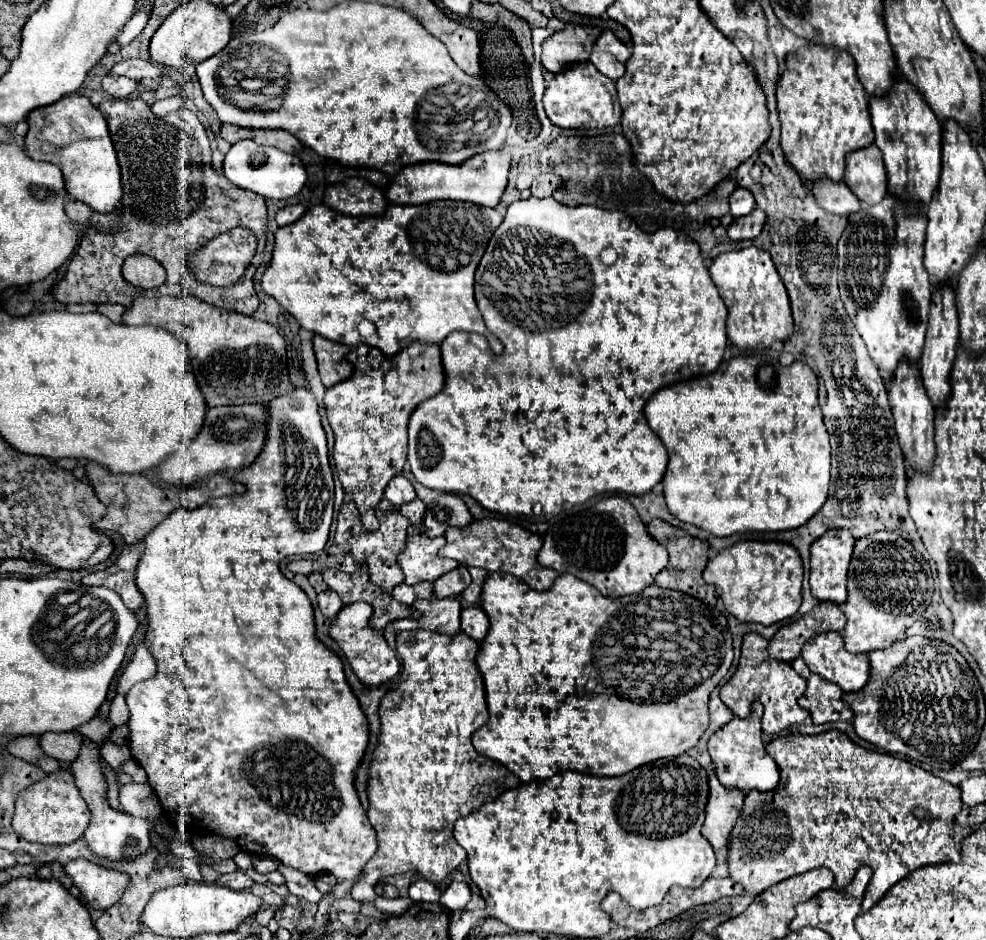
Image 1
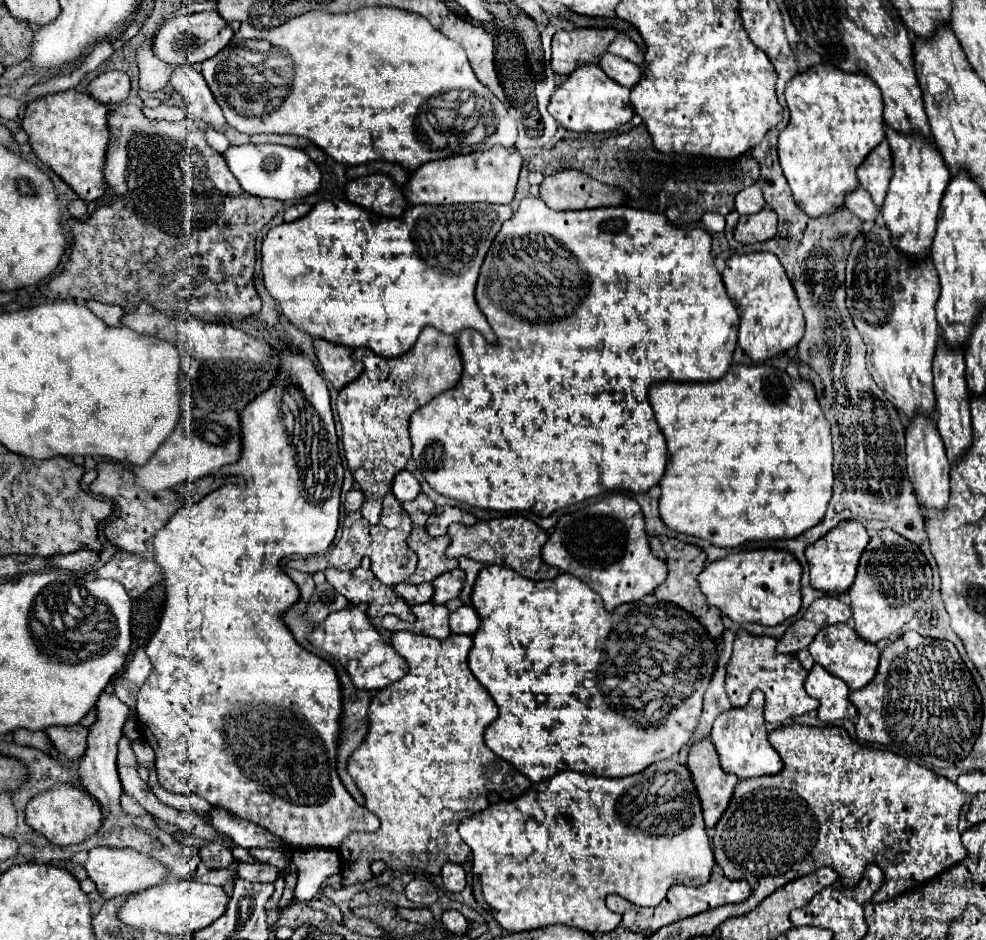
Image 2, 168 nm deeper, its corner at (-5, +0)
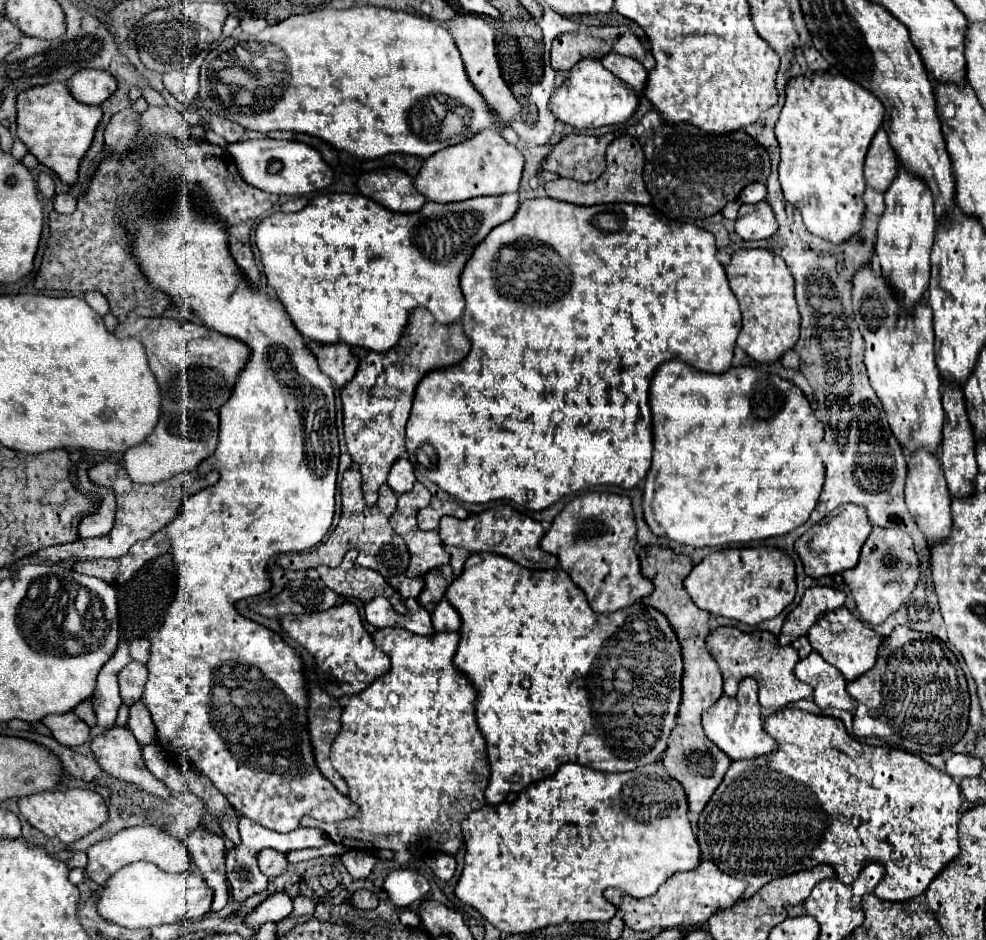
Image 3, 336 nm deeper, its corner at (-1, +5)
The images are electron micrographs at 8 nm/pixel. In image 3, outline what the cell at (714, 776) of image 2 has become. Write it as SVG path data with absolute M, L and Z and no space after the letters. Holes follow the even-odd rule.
M640 547L638 557L640 557L642 575L654 583L652 595L648 595L642 603L666 615L682 647L682 661L684 661L682 703L678 707L676 725L668 737L668 747L664 751L662 763L666 771L684 787L684 793L688 797L688 811L692 817L696 817L702 813L710 795L716 791L726 769L730 767L728 755L704 735L702 721L700 721L702 709L714 705L722 695L722 675L704 645L704 639L710 633L710 613L698 609L682 585L688 573L692 571L692 563L688 555L676 555L662 547Z

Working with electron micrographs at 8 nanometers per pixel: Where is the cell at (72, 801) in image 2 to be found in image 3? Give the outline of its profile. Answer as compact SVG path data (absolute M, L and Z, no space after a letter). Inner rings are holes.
M66 789L66 791L36 793L36 795L18 799L18 807L20 807L20 813L24 815L24 819L32 827L40 829L50 839L58 837L66 845L82 839L84 835L88 835L90 831L98 829L100 825L104 825L108 821L106 801L96 791L88 791L88 789Z

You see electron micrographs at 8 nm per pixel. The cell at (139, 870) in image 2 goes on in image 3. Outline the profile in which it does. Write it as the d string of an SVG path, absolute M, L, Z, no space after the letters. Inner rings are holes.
M138 825L138 827L124 829L124 831L116 833L112 839L94 843L86 853L88 853L86 873L98 885L106 883L106 879L110 875L114 875L114 871L122 869L124 865L130 865L132 861L140 861L140 859L156 863L166 873L186 873L190 867L188 843L184 843L182 839L176 839L172 833L168 833L166 829L160 829L156 825Z

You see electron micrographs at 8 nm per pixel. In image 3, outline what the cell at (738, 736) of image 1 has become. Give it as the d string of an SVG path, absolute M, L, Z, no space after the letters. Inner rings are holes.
M746 677L738 685L736 697L722 695L710 709L702 713L702 725L706 737L718 745L732 761L738 759L752 759L766 753L772 753L778 745L776 741L762 729L762 713L758 703L758 685L754 679Z

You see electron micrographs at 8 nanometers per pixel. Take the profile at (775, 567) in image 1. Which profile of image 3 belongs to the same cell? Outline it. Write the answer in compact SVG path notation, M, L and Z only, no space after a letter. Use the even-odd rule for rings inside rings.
M730 547L706 555L684 579L692 601L714 617L758 625L776 617L796 595L794 561L776 547Z

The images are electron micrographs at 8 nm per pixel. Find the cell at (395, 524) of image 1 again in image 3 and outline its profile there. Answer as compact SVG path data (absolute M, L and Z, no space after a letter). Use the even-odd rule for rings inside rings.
M350 467L350 469L344 471L340 489L342 489L342 515L340 515L340 523L336 525L336 529L330 533L330 537L324 543L316 545L310 551L300 553L300 555L292 555L288 559L290 569L310 569L310 567L318 567L318 565L336 567L344 559L346 551L358 549L358 565L374 569L380 575L384 575L386 579L404 573L406 567L408 567L410 555L408 555L404 539L394 533L394 529L390 527L390 521L388 521L390 515L394 513L394 507L396 507L396 493L384 483L380 487L378 503L374 507L368 507L364 503L364 497L362 497L360 479L356 479L356 467Z

